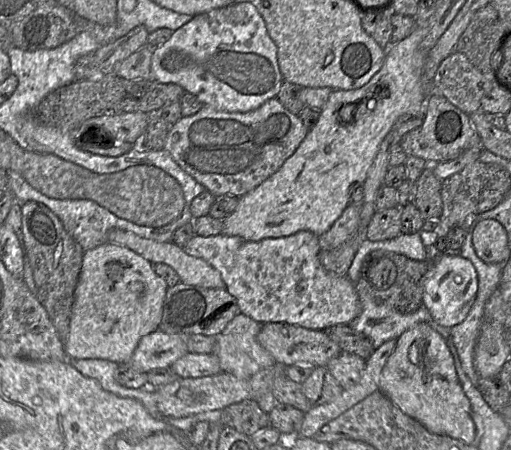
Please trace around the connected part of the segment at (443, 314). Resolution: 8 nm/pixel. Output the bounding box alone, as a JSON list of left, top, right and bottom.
[422,254,478,328]

